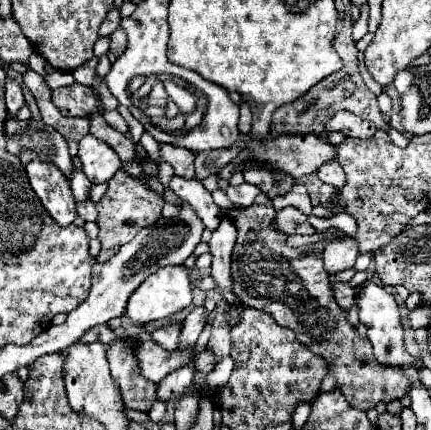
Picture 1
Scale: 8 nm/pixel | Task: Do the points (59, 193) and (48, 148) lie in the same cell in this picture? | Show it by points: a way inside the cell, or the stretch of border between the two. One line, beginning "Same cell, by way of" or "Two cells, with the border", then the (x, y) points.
Two cells, with the border (24, 164), (35, 159), (54, 163), (56, 168), (59, 168), (61, 173), (66, 175), (69, 180)

